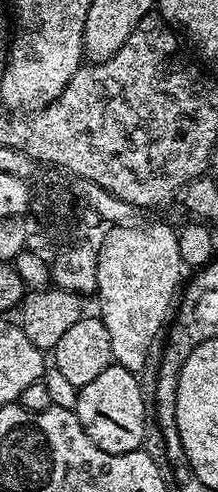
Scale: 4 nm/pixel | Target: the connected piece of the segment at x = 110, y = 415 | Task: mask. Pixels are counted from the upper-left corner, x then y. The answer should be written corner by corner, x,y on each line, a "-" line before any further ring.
114,362
79,389
75,411
87,438
91,438
99,450
123,454
136,452
144,445
141,443
145,440
145,396
137,379
134,373

